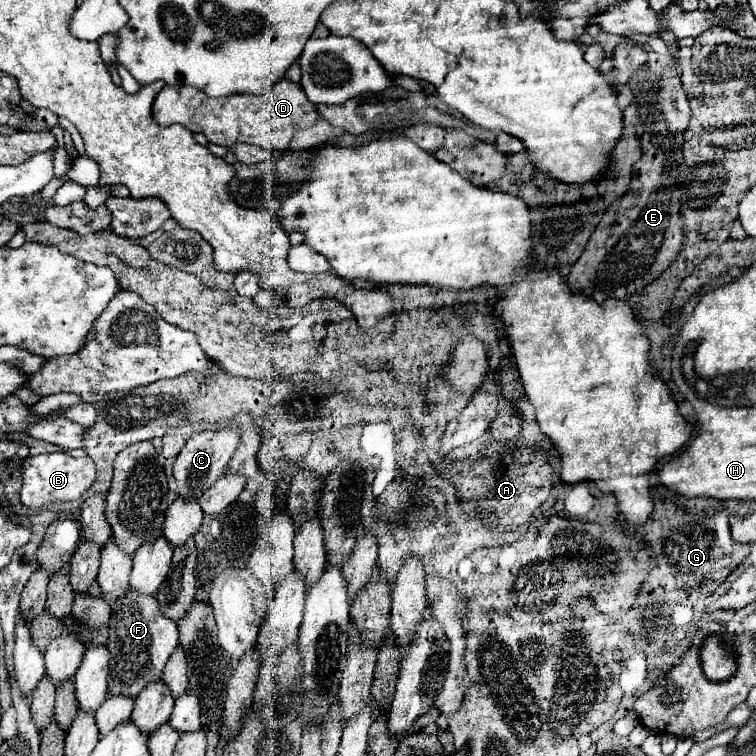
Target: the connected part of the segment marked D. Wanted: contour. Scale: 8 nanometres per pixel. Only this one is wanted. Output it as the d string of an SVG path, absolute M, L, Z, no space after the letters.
M281 79L273 83L263 95L229 95L229 97L207 97L197 87L169 87L155 97L153 103L153 119L161 127L169 127L173 123L183 125L191 133L203 133L209 143L223 145L233 149L239 143L259 145L265 149L287 151L293 135L313 123L319 121L317 109L307 101L305 93L297 83L289 79Z

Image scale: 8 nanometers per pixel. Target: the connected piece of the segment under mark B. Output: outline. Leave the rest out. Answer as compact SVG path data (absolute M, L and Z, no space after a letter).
M39 453L23 459L23 485L21 485L21 505L39 511L43 505L75 501L79 499L95 481L95 463L89 457L71 457L67 453Z

